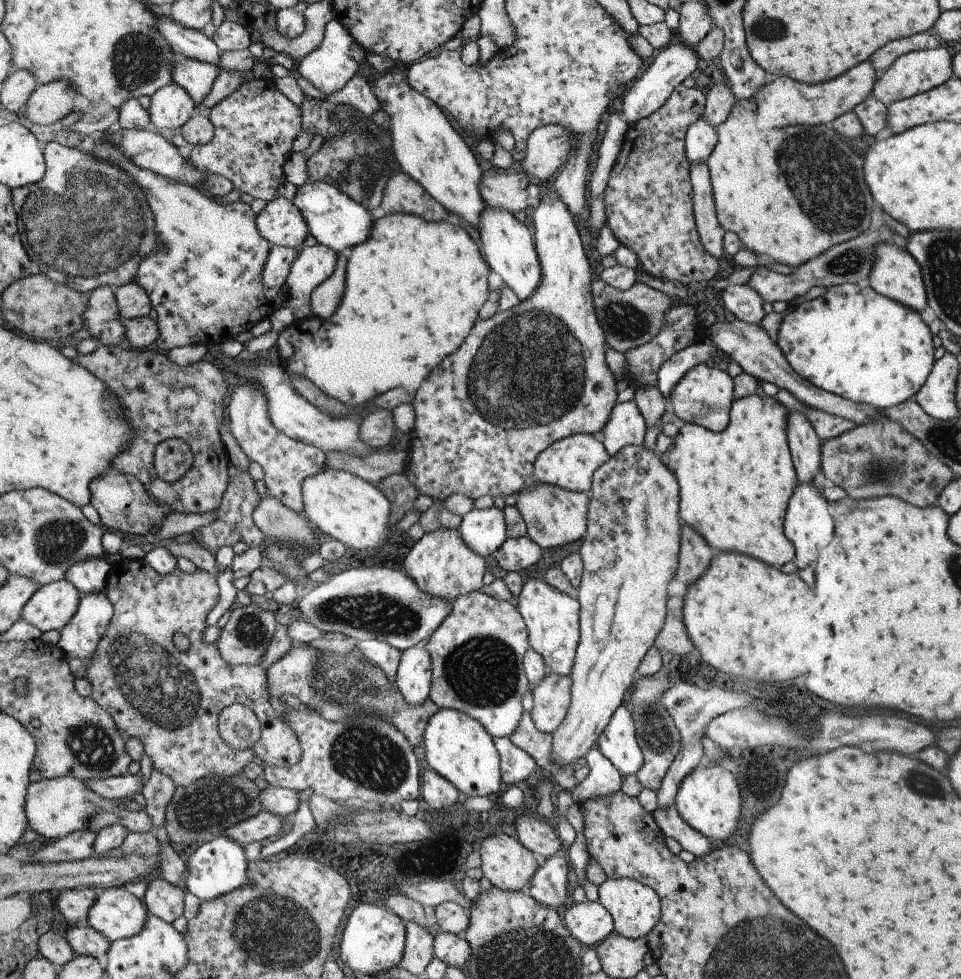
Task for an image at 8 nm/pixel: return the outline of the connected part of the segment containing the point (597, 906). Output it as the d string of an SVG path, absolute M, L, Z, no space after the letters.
M600 900L592 902L574 902L563 912L563 921L569 928L572 936L580 944L594 946L602 942L614 930L611 912L604 908Z

